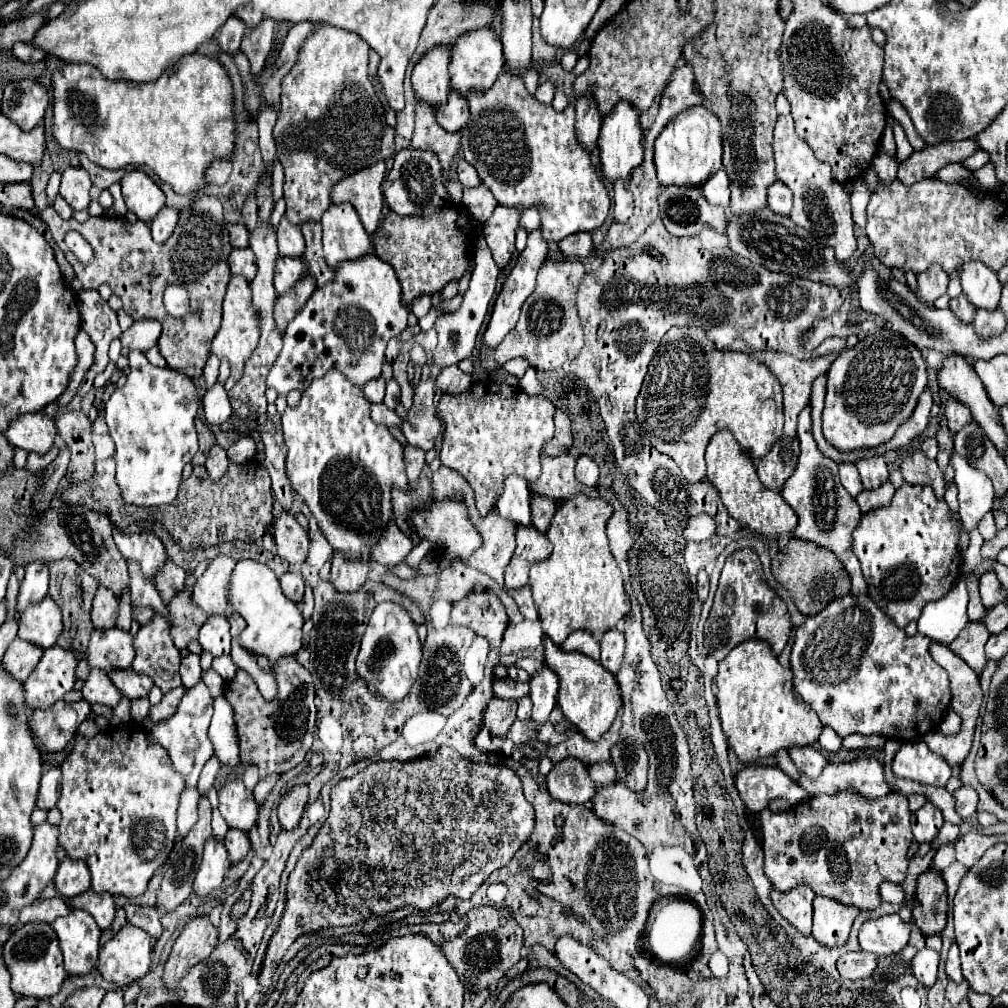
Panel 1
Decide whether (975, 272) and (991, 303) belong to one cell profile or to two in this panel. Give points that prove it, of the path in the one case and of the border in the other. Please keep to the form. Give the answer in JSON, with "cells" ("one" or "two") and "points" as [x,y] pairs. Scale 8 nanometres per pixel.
{"cells":"one","points":[[975,290]]}

